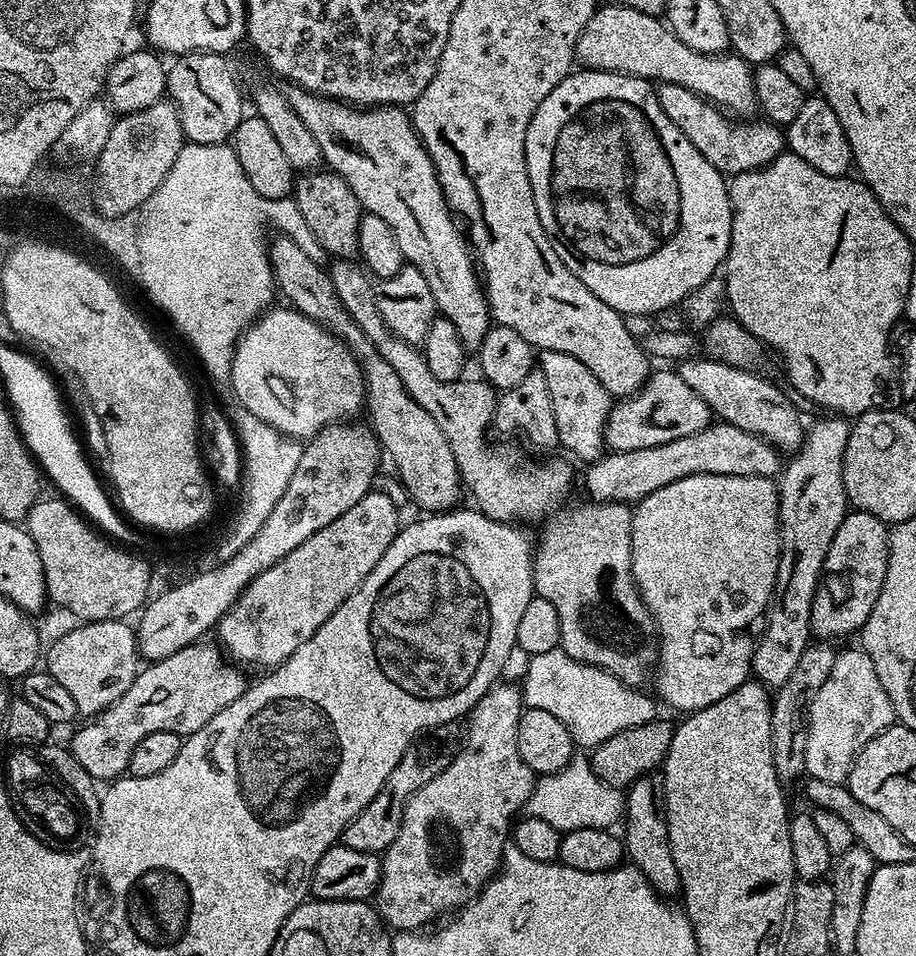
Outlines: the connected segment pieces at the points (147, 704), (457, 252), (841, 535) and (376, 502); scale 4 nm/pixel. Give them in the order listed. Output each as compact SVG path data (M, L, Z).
M208 642L191 644L170 654L170 658L141 667L134 682L130 682L130 690L126 690L118 702L100 715L91 717L73 734L70 741L72 753L95 780L111 782L125 775L134 746L138 746L146 734L158 734L158 730L173 732L182 738L194 734L202 730L218 710L226 710L234 698L246 691L249 677L244 677L240 673L243 671L226 658L215 643L204 643Z
M295 86L289 87L286 95L294 114L298 114L310 134L314 134L323 163L331 171L338 173L346 186L350 186L350 190L354 190L354 198L358 198L365 213L378 214L378 218L383 218L390 230L394 230L394 238L398 238L398 246L402 249L405 261L417 268L422 278L426 278L430 294L434 294L437 313L454 322L458 338L465 349L479 349L482 338L486 338L493 323L488 297L484 295L482 276L478 271L473 249L457 217L448 207L444 187L436 177L434 162L412 124L411 115L400 106L353 106L339 100L330 100L327 96L315 96L313 92Z
M851 511L834 534L827 551L824 573L811 608L813 635L835 640L864 627L885 582L889 562L889 527L872 514Z
M373 490L354 502L354 506L346 510L346 514L334 518L330 526L322 526L318 534L310 534L306 542L294 546L294 550L274 562L274 566L262 570L258 578L248 583L244 593L236 599L234 606L214 629L215 635L220 635L219 643L223 651L237 665L257 664L264 668L260 670L271 670L283 660L288 660L290 654L294 654L294 650L298 650L302 642L309 640L318 630L318 626L322 626L322 622L326 622L326 618L330 618L330 614L334 614L334 610L338 610L338 606L342 606L342 602L346 602L346 598L350 598L350 594L354 594L354 590L362 586L370 570L378 566L378 558L386 554L390 542L394 542L394 538L400 533L400 516L401 509L396 508L386 494Z

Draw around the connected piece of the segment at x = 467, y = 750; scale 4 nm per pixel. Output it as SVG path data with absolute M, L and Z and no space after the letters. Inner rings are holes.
M497 683L489 688L487 694L472 707L472 711L466 717L468 737L464 740L465 748L456 757L453 755L449 759L448 765L438 775L430 778L430 782L426 782L422 787L417 788L414 795L408 799L402 814L402 826L398 830L398 838L394 838L392 845L382 853L380 887L376 889L374 904L380 913L381 920L384 921L389 929L402 932L415 932L427 929L433 922L455 913L463 908L464 905L476 899L480 895L480 891L486 887L488 881L500 871L500 860L504 857L505 847L510 840L510 829L513 827L514 817L523 809L527 800L531 798L538 779L536 773L530 770L530 766L526 766L526 762L522 762L522 754L518 754L518 722L520 721L520 713L526 707L521 689L517 685L515 688L512 684L504 683Z

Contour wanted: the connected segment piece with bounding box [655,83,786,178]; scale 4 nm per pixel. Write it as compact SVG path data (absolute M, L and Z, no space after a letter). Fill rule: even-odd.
M657 83L655 90L666 118L670 118L670 122L674 122L674 126L678 126L678 130L682 130L690 142L694 142L694 150L698 150L698 154L702 154L702 158L706 158L706 162L710 162L710 166L717 168L725 177L731 178L743 172L764 168L785 151L785 133L771 122L763 119L749 122L744 118L733 118L727 111L694 94L686 86Z

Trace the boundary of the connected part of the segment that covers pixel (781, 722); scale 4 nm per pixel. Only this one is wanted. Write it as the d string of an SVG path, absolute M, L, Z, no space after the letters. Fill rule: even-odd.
M828 642L809 643L808 648L802 654L802 658L798 661L798 666L794 666L794 674L790 674L790 678L786 678L786 682L781 686L781 688L775 689L774 699L772 700L772 717L770 718L770 746L772 747L772 757L774 758L776 773L780 776L781 781L788 782L788 780L796 779L799 781L804 772L804 767L806 766L806 738L808 737L808 712L812 709L812 703L818 694L818 690L822 690L822 682L826 682L826 678L830 678L830 670L834 670L834 662L838 655L837 649L834 650L831 646L833 645Z

